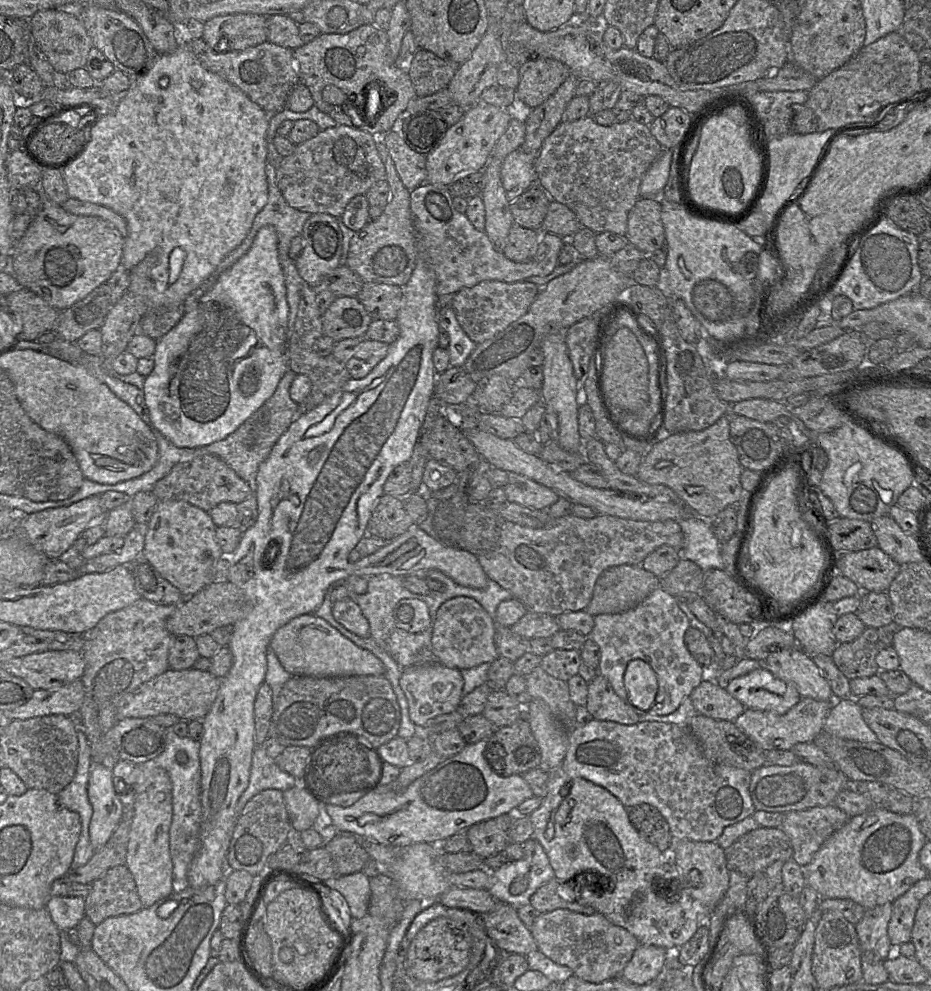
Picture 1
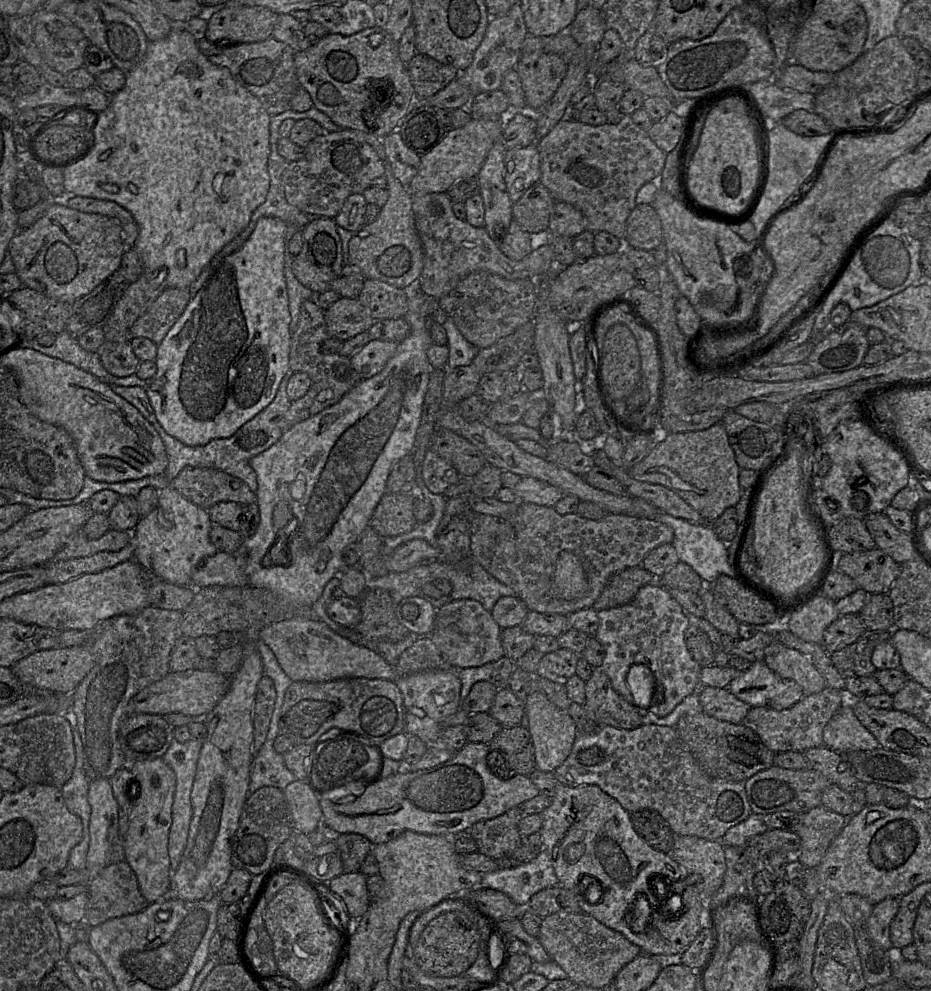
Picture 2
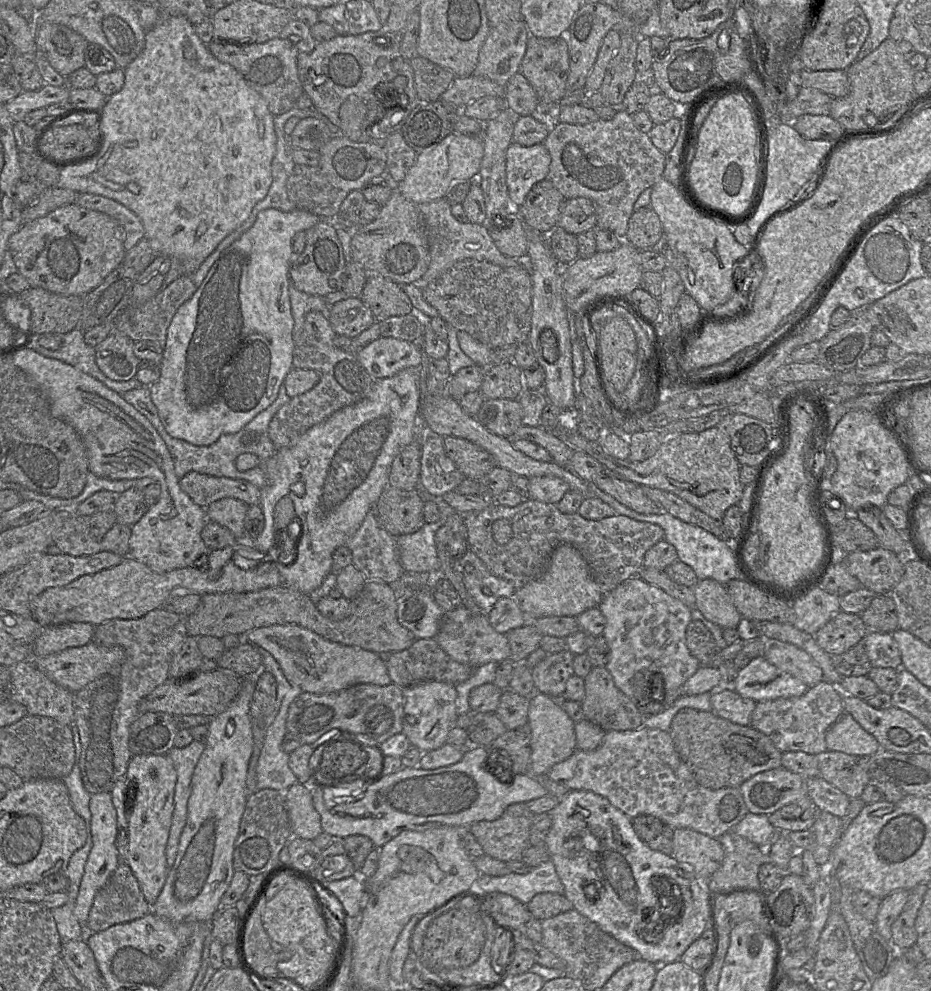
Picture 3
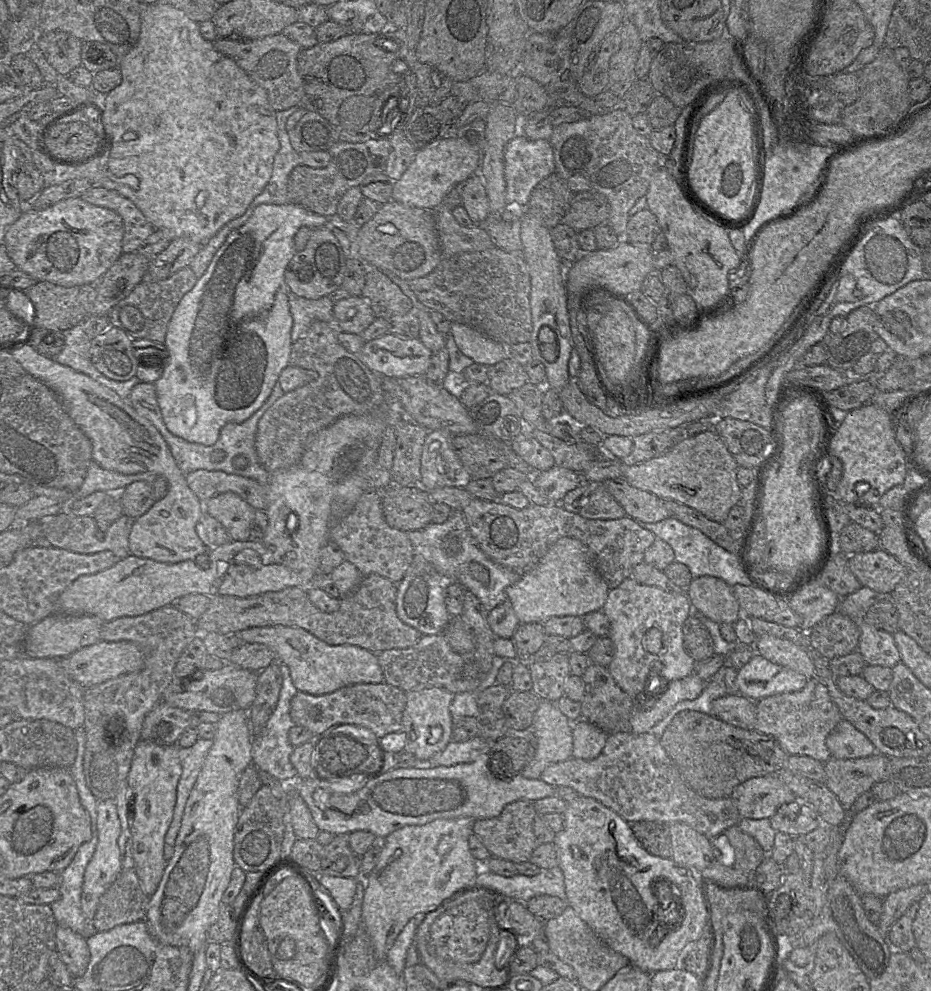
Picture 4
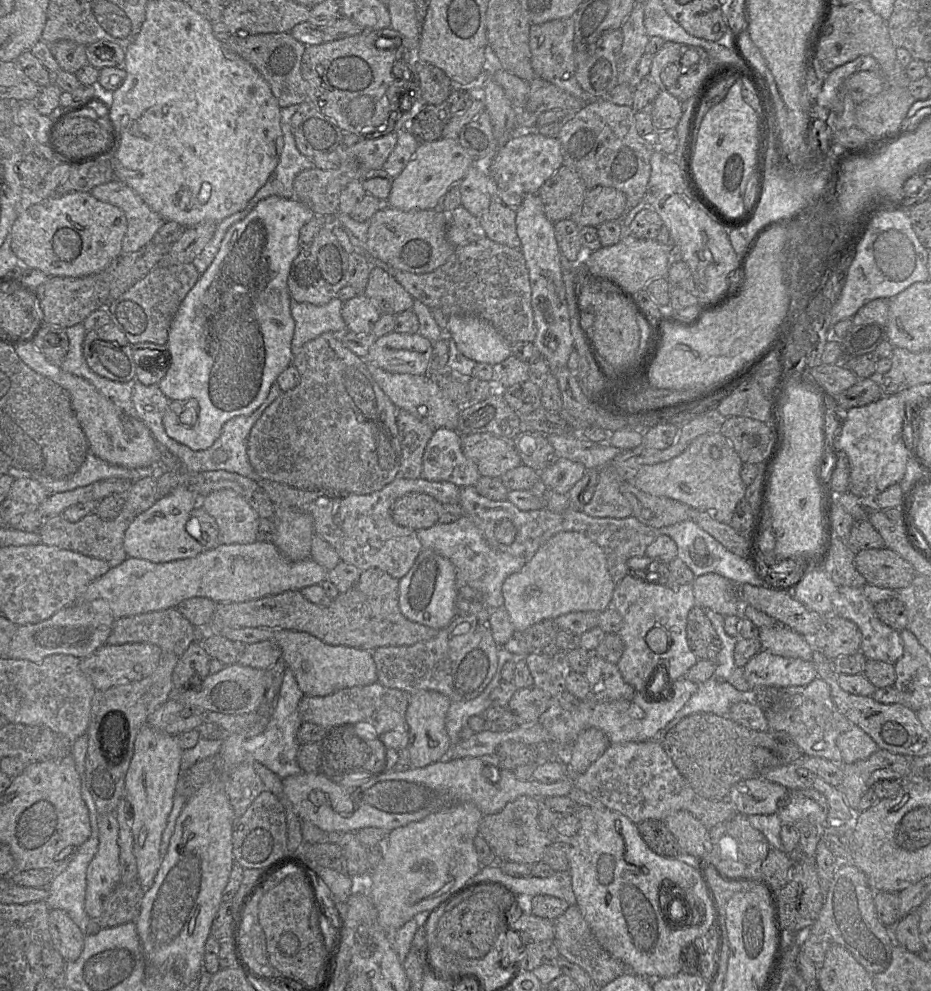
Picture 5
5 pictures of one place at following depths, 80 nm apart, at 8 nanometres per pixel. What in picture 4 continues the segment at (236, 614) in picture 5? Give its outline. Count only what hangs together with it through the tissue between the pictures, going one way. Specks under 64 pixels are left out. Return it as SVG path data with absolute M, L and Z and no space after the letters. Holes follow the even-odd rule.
M378 574L363 576L357 588L340 598L336 612L325 613L308 598L306 588L288 587L280 591L239 598L216 595L207 610L196 621L198 634L237 634L249 628L270 626L300 627L329 645L354 645L373 653L411 647L423 636L417 629L401 621L396 614L397 584Z

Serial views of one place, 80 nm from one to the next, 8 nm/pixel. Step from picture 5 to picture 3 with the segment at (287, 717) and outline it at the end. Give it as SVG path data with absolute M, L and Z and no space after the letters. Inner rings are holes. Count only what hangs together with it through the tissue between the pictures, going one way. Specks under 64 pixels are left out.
M257 647L259 653L262 657L262 669L271 673L277 683L277 713L273 722L268 727L263 747L261 749L257 764L256 764L256 789L274 789L279 792L285 792L290 786L297 782L297 778L294 773L291 771L288 760L289 754L282 749L282 740L286 734L286 719L288 713L289 704L294 698L294 689L286 679L283 674L283 671L274 657L264 650L263 648Z

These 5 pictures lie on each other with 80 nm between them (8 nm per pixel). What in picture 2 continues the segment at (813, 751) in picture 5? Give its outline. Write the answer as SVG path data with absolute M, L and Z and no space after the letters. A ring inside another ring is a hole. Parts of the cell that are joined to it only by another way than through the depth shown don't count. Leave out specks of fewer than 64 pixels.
M826 686L822 691L804 695L789 708L776 710L765 706L752 707L743 725L752 729L772 752L802 752L823 745L823 730L832 716L848 700L844 691Z

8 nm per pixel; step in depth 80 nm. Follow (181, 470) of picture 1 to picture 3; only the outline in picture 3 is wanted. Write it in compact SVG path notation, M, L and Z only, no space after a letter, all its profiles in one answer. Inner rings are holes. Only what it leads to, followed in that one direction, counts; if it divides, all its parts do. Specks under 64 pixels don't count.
M190 471L179 479L179 485L193 502L204 509L222 498L235 498L248 506L260 503L261 489L246 480Z

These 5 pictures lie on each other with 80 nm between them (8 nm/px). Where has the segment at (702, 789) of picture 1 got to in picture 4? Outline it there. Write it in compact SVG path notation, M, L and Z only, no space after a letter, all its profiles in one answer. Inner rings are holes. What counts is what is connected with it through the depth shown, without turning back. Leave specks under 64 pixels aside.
M651 732L610 733L596 758L583 760L570 757L552 763L543 770L539 778L554 787L568 786L581 796L594 798L627 822L681 822L710 840L727 828L737 825L741 819L731 797L710 799L690 788L662 747L660 739Z

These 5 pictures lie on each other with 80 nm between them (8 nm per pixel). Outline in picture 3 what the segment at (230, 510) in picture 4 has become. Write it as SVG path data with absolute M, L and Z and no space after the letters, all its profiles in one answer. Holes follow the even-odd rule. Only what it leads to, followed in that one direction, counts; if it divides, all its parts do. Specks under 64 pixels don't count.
M222 498L205 509L208 520L224 526L237 539L244 538L244 520L248 505L235 498Z

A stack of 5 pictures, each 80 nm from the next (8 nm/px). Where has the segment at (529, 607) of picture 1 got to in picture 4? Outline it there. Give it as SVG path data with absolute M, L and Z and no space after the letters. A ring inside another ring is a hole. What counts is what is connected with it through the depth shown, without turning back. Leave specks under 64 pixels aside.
M473 498L462 509L470 533L479 548L495 563L524 574L533 569L545 555L549 547L562 537L572 537L584 543L593 554L595 567L609 589L614 589L621 582L632 576L632 569L644 561L644 553L656 540L653 532L643 528L629 516L619 519L588 519L579 513L567 511L560 503L545 506L530 503L526 508L516 509L500 501L485 501Z

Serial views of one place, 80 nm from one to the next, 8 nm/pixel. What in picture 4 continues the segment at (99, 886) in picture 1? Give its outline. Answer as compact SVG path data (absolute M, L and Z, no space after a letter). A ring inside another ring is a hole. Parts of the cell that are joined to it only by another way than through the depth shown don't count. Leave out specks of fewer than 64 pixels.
M123 868L101 896L93 924L97 931L145 920L149 896L144 892L133 868Z

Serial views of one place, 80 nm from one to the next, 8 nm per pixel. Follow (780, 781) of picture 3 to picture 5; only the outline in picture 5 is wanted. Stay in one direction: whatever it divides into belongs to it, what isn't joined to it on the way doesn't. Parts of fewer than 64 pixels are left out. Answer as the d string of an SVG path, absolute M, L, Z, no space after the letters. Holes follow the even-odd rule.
M761 776L742 780L734 784L727 799L735 806L737 813L748 815L770 815L777 813L780 802L787 796L789 790L777 783L770 782Z

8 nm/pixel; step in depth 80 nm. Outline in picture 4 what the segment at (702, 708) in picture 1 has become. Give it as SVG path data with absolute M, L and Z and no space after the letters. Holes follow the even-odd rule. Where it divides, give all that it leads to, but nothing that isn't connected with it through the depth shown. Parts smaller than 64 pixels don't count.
M741 693L726 694L713 701L714 716L744 728L755 729L756 702Z

